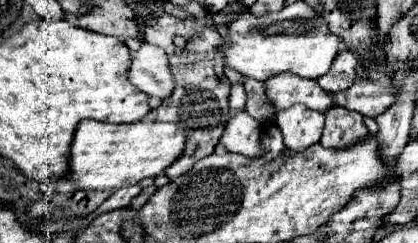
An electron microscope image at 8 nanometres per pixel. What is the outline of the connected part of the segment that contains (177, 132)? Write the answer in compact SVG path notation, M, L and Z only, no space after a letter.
M153 111L130 125L114 125L86 119L76 129L70 155L70 175L66 179L86 191L114 191L120 187L136 185L144 177L160 175L178 157L182 157L184 147L184 129L176 123L156 121Z

